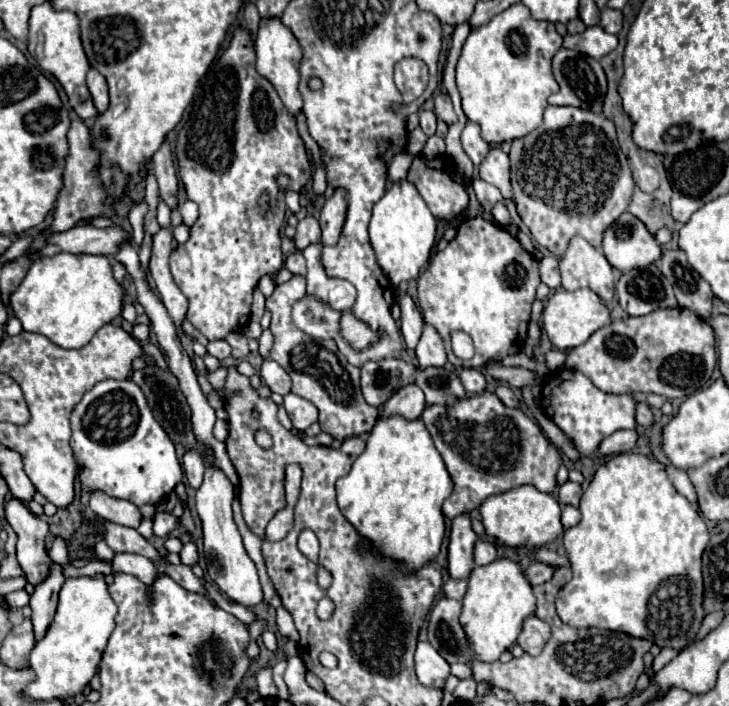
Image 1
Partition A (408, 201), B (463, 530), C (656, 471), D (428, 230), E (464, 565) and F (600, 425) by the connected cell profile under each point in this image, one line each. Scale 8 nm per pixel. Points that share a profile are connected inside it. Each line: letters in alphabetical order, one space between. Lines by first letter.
A D
B E
C
F

